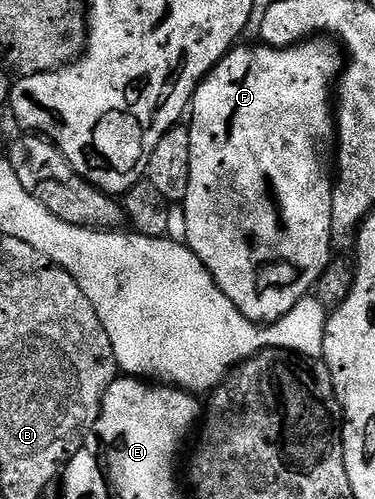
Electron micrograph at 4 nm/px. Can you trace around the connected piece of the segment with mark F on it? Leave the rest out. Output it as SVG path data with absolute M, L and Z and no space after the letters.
M309 39L307 41L301 41L298 45L292 45L288 49L274 49L271 47L240 48L241 47L233 48L232 52L227 53L220 62L209 71L208 76L201 81L199 87L196 89L196 94L192 97L190 106L192 125L189 124L187 126L187 131L190 135L190 187L186 191L186 199L182 202L182 206L186 215L186 226L189 235L187 246L195 253L196 258L204 264L206 271L214 279L216 286L226 295L226 299L230 299L230 303L234 303L234 307L238 307L238 311L242 311L242 315L246 319L250 319L261 325L271 325L272 322L278 321L286 316L302 298L309 296L309 294L313 292L314 286L320 280L320 277L326 271L328 265L333 264L334 261L334 257L332 257L332 253L334 254L334 246L332 244L332 187L334 184L334 142L338 137L336 132L336 118L334 116L334 86L339 82L346 68L346 57L342 52L341 46L332 39Z

